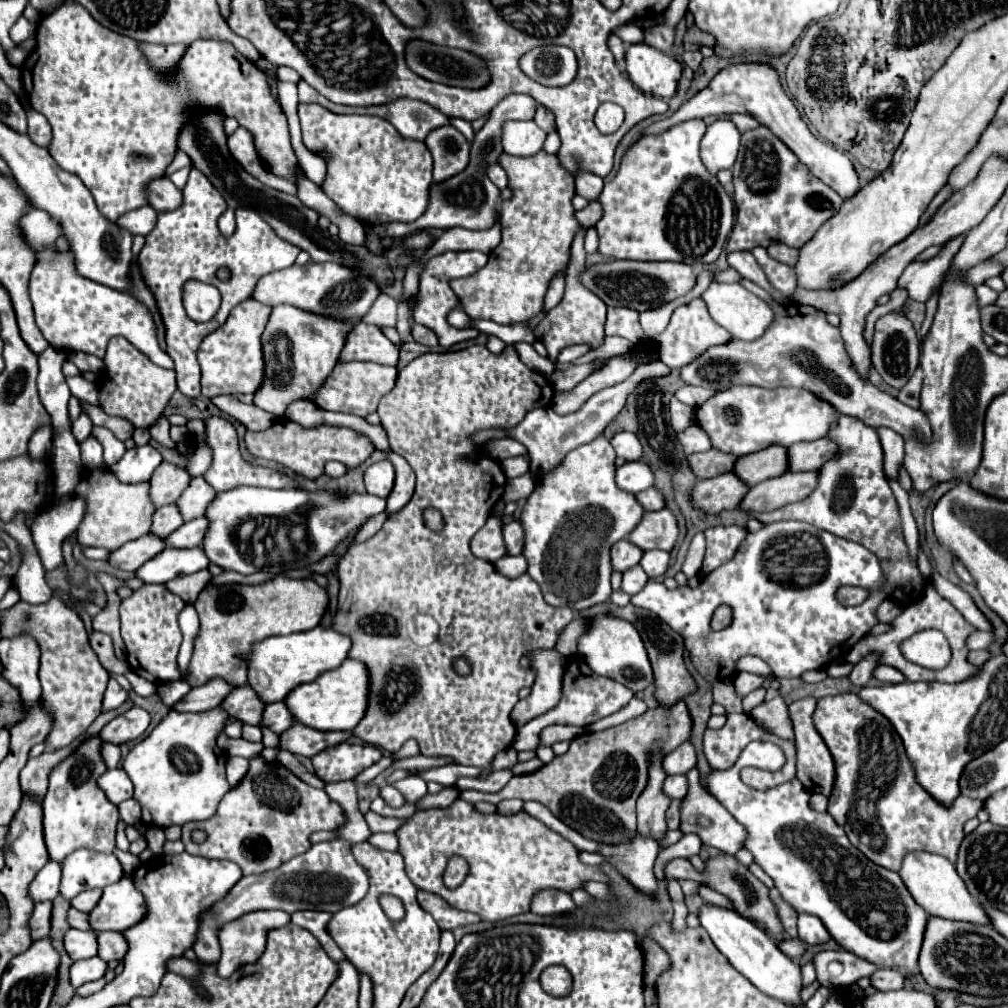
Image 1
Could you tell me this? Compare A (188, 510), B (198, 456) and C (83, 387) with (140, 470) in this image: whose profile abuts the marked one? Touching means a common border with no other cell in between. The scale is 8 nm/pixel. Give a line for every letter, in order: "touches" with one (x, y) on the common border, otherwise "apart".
A: apart
B: apart
C: apart

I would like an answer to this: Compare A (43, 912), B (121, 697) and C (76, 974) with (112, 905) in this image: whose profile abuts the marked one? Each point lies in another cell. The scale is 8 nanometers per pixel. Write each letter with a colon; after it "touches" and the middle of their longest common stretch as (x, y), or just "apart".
A: apart
B: apart
C: apart

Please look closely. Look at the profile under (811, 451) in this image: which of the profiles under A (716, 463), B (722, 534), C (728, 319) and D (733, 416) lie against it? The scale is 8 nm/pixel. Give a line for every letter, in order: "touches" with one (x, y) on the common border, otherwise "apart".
A: apart
B: apart
C: apart
D: touches (805, 441)

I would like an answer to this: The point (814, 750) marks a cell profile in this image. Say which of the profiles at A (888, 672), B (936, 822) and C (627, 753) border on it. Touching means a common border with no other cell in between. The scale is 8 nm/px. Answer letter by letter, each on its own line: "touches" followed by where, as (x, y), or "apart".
A: apart
B: touches (827, 748)
C: apart

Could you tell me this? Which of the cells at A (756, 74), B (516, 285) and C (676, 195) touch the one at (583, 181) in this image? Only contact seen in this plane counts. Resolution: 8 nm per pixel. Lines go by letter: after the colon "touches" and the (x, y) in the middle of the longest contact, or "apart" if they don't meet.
A: apart
B: touches (574, 185)
C: touches (601, 192)

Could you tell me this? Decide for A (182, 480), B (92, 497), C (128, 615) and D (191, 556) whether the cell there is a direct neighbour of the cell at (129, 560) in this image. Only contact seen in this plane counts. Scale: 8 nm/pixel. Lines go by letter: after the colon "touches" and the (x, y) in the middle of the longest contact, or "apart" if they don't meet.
A: apart
B: touches (128, 542)
C: apart
D: touches (150, 558)

